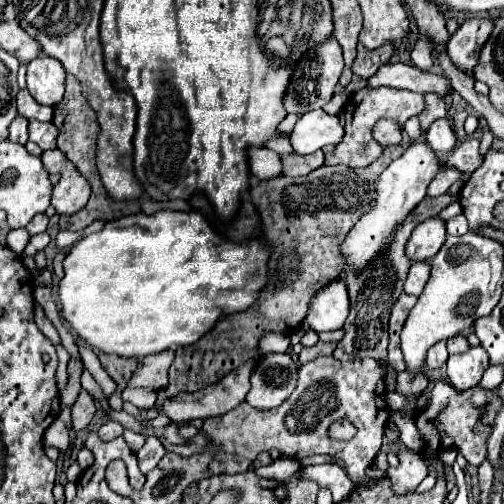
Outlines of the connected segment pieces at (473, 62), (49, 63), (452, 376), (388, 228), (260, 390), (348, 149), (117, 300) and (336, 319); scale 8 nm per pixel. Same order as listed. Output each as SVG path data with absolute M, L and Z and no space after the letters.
M473 17L467 19L459 31L451 37L447 45L447 53L451 57L451 63L465 71L467 77L473 77L473 69L477 67L477 53L481 53L481 45L489 39L489 33L493 33L495 17Z
M39 55L27 63L27 89L41 105L57 105L65 91L65 69L61 61Z
M477 345L469 347L461 355L449 355L447 377L457 391L465 391L479 383L487 367L489 367L489 355L485 353L483 345Z
M427 141L413 143L405 149L405 153L391 161L391 165L379 175L377 179L377 199L373 211L365 213L361 221L351 229L349 237L341 245L343 255L347 257L347 269L359 271L363 269L373 257L377 257L385 249L385 237L395 231L395 227L409 215L409 211L425 197L427 185L439 173L439 157L433 149L429 149Z
M269 353L269 357L261 357L251 373L251 393L247 395L247 403L257 409L275 409L279 407L297 387L299 365L291 359L289 353Z
M377 87L377 89L361 89L353 97L349 97L343 113L345 113L345 137L343 141L329 153L325 153L325 165L349 165L349 167L365 167L371 165L381 157L381 151L385 149L381 143L373 139L373 125L381 119L397 121L401 127L407 119L417 115L423 109L423 95L405 91L405 89L393 89L393 87Z
M167 209L167 211L157 211L153 215L137 213L137 215L127 215L127 217L105 223L101 231L79 239L71 247L69 255L63 259L65 275L59 281L57 295L59 295L63 317L71 323L77 337L81 337L89 347L93 347L97 351L103 351L103 353L109 353L109 355L113 353L113 355L119 355L119 357L147 357L147 355L153 355L153 353L161 353L163 349L169 349L169 347L191 345L215 325L219 315L247 309L257 299L257 293L265 287L267 259L269 259L269 251L265 249L263 241L249 241L249 243L225 241L211 229L211 225L207 223L207 219L203 217L201 211L195 211L195 209L193 211L169 211Z
M343 279L325 285L309 303L309 327L317 333L341 329L349 315L349 297Z

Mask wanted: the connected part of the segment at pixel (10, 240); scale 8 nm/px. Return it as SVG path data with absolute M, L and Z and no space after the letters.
M11 229L9 235L7 235L7 247L9 247L11 251L15 251L17 255L23 253L27 241L29 241L27 229Z

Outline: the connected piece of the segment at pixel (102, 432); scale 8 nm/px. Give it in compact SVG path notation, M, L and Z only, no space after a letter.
M107 421L101 429L99 429L99 437L101 441L113 441L117 435L123 433L123 425L117 421Z

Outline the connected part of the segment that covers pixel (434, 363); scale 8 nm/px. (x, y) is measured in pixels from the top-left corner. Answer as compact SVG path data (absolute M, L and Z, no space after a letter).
M439 341L427 353L427 367L437 369L437 367L445 365L445 361L447 361L447 347L445 347L445 341Z

